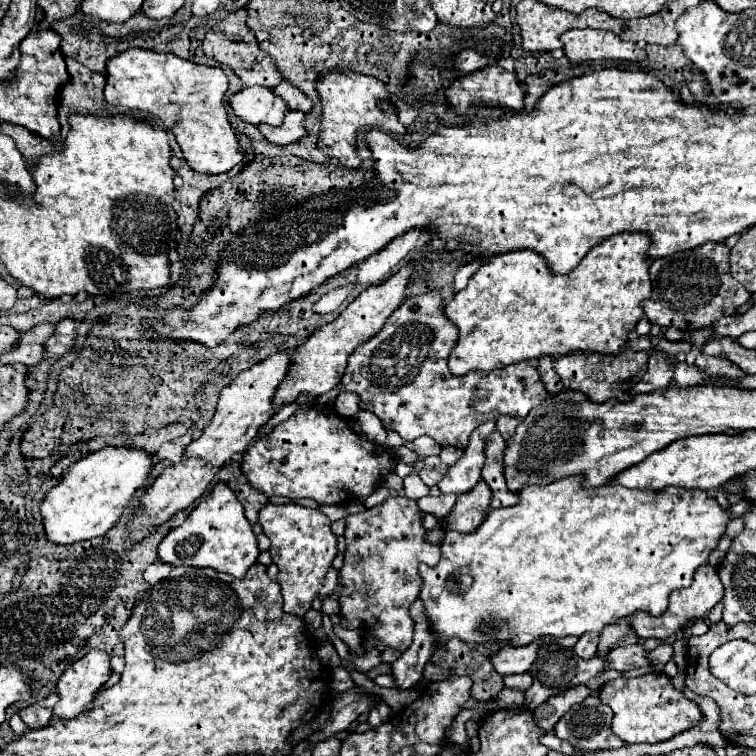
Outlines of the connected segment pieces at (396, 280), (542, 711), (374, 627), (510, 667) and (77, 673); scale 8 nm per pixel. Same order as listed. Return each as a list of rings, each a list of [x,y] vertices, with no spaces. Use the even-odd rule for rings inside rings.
[[[413,263],[399,269],[395,275],[391,275],[381,285],[371,285],[365,291],[361,291],[359,297],[353,303],[349,303],[347,309],[333,323],[327,323],[315,329],[311,337],[307,339],[307,343],[299,345],[293,351],[289,373],[275,393],[275,405],[281,407],[285,403],[293,403],[299,395],[317,397],[317,395],[331,391],[341,381],[345,367],[347,367],[347,359],[353,353],[353,349],[365,343],[367,339],[371,339],[375,333],[379,333],[385,321],[389,319],[389,315],[403,303],[405,299],[403,295],[407,291],[411,275],[413,275]]]
[[[579,685],[579,687],[573,687],[569,689],[567,693],[561,693],[561,695],[555,695],[551,697],[547,703],[543,703],[535,713],[535,723],[547,733],[547,731],[553,731],[555,723],[575,705],[575,703],[583,703],[585,701],[585,685]]]
[[[389,497],[381,505],[349,515],[345,519],[347,553],[343,569],[339,571],[339,615],[343,629],[367,627],[375,637],[377,651],[399,649],[405,651],[413,639],[413,621],[409,607],[419,597],[421,579],[417,573],[419,563],[437,565],[441,559],[439,545],[427,541],[421,509],[409,497]]]
[[[535,641],[525,647],[501,647],[495,655],[489,657],[491,665],[499,675],[511,675],[511,673],[527,673],[531,663],[535,661],[537,649],[541,645]]]
[[[99,649],[89,651],[81,661],[69,665],[57,681],[59,703],[53,707],[53,717],[71,719],[87,713],[109,675],[109,655]]]

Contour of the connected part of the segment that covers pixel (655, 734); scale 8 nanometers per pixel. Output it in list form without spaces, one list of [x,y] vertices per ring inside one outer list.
[[[647,673],[633,679],[619,677],[607,681],[601,687],[599,697],[613,709],[615,717],[611,729],[625,743],[661,743],[695,727],[703,717],[697,703],[677,691],[665,673]]]

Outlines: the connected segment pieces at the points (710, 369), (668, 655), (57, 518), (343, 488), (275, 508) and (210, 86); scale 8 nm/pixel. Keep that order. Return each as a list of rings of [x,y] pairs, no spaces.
[[[701,353],[697,357],[695,365],[707,375],[725,375],[725,377],[731,377],[731,379],[741,379],[745,375],[735,363],[731,363],[725,357],[709,357],[709,355]]]
[[[660,644],[653,651],[648,653],[650,666],[658,672],[663,670],[665,664],[672,659],[672,656],[673,646],[667,644]]]
[[[105,447],[73,463],[63,473],[61,481],[47,491],[39,507],[47,541],[73,545],[93,537],[103,537],[119,521],[133,493],[147,481],[147,473],[153,465],[149,453],[127,447]]]
[[[311,407],[309,411],[297,411],[287,421],[279,423],[267,437],[255,439],[251,447],[245,451],[241,461],[241,471],[249,479],[249,485],[267,493],[269,497],[281,495],[287,499],[301,499],[311,497],[323,505],[339,505],[347,503],[347,499],[359,499],[373,493],[375,485],[389,475],[397,459],[391,451],[367,451],[369,443],[361,439],[353,431],[351,419],[343,419],[335,413],[333,407]]]
[[[265,503],[259,511],[259,525],[271,539],[271,559],[279,567],[279,585],[283,593],[283,611],[305,617],[319,589],[323,587],[325,573],[337,555],[337,537],[331,531],[331,521],[319,511],[295,503],[273,505]]]
[[[129,49],[107,61],[105,99],[111,105],[149,111],[175,135],[185,161],[197,173],[225,173],[239,165],[245,153],[239,151],[237,135],[227,121],[223,95],[227,75],[221,67],[207,67],[185,61],[171,53]]]

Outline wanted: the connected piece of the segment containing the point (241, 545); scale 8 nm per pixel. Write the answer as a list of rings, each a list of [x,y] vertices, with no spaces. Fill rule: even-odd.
[[[217,483],[209,495],[191,511],[183,525],[169,531],[159,543],[159,559],[167,565],[189,565],[189,567],[211,567],[233,577],[245,577],[249,567],[257,561],[259,549],[255,533],[245,517],[243,505],[235,493],[225,485]]]

